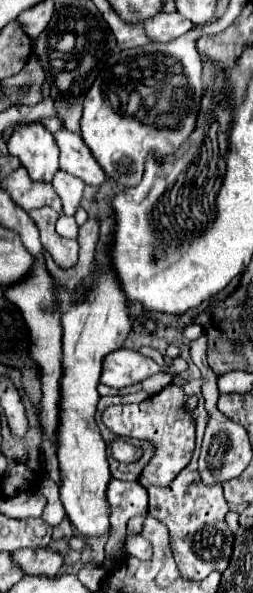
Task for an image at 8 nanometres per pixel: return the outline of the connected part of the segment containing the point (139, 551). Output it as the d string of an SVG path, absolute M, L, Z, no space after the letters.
M130 537L130 543L128 543L128 555L146 561L146 559L152 557L152 545L150 545L144 537Z

